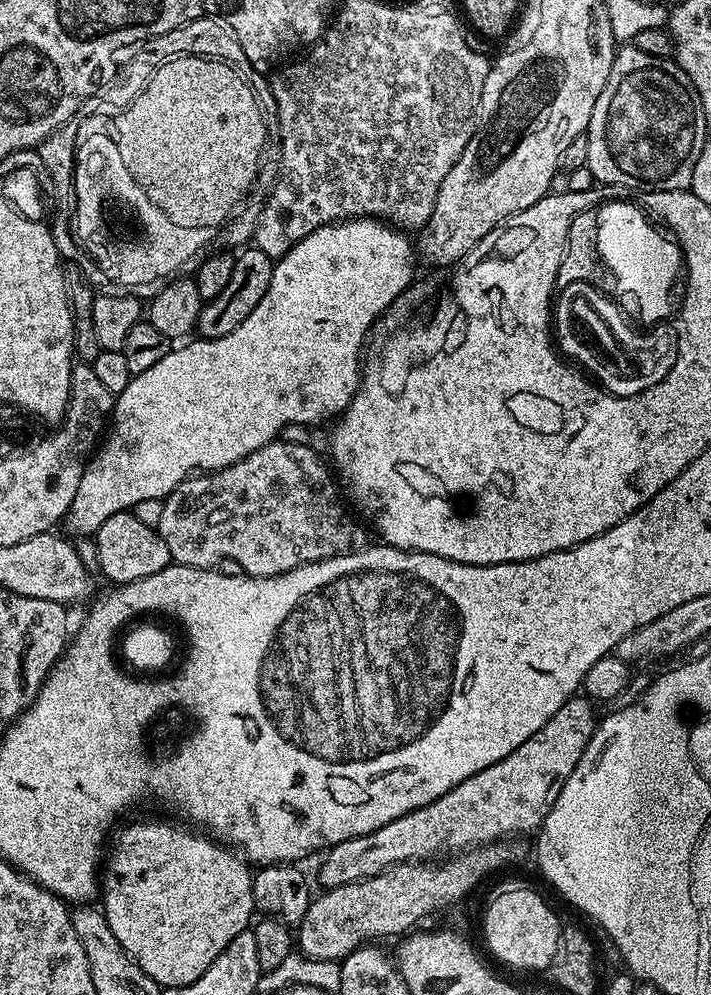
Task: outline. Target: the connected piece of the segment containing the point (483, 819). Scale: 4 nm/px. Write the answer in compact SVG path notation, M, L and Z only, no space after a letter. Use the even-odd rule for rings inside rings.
M580 694L573 696L558 714L554 714L554 718L550 718L550 722L546 722L546 726L542 726L542 730L538 730L538 734L526 738L526 742L522 742L518 750L506 754L502 762L478 770L474 778L458 782L458 786L442 794L442 798L410 814L402 814L402 818L394 818L394 822L386 822L386 826L370 834L338 842L320 864L319 887L324 890L337 888L377 876L395 864L432 862L448 853L459 854L482 844L494 844L505 838L524 838L520 836L535 833L544 825L554 802L558 802L566 778L574 774L578 758L582 758L596 732L598 715L592 708L595 708L593 701Z

